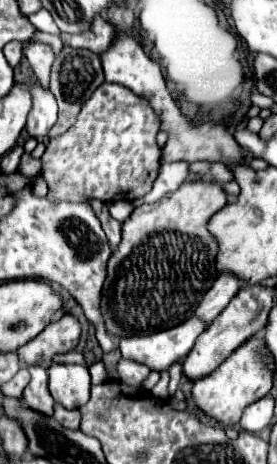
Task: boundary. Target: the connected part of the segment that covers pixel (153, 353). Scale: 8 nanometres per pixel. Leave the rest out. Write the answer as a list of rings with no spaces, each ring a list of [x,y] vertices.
[[[190,317],[188,321],[144,337],[120,339],[120,353],[124,359],[138,361],[154,371],[166,371],[172,363],[184,359],[194,347],[198,335],[206,329],[206,321]]]

